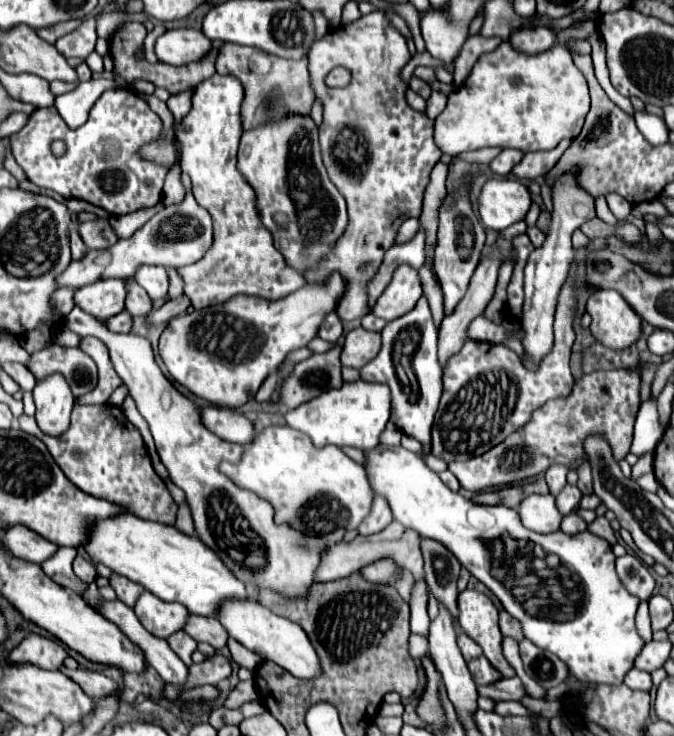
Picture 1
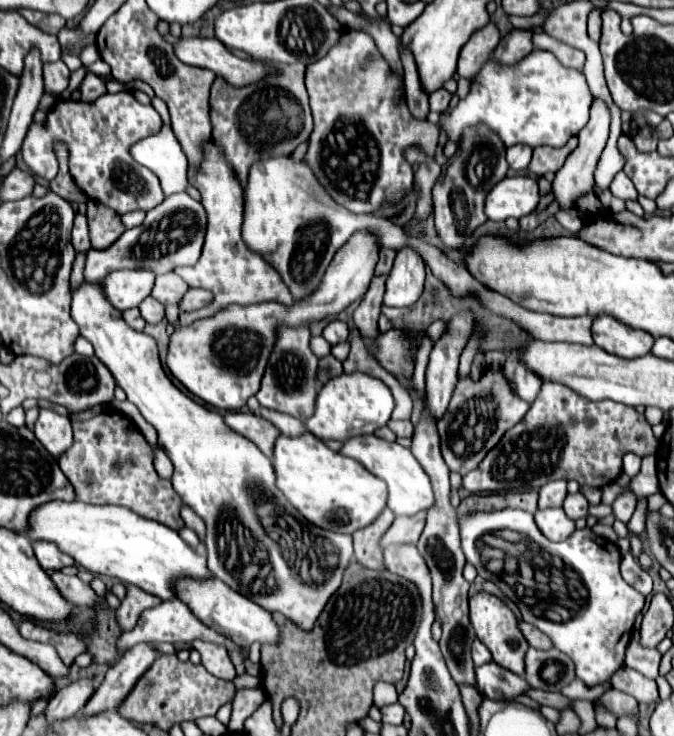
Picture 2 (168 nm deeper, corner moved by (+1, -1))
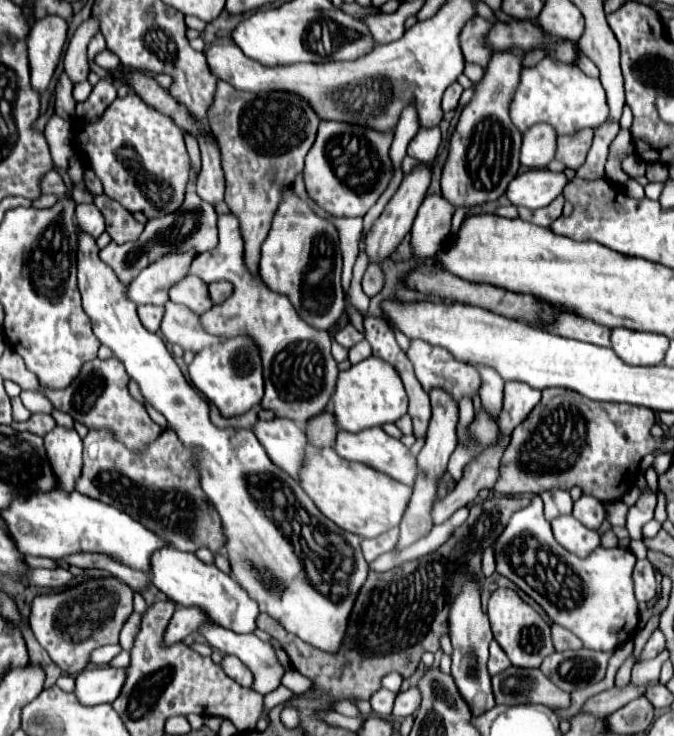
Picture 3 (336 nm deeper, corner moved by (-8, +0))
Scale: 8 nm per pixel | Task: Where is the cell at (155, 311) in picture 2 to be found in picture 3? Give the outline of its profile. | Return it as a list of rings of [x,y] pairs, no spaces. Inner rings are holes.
[[[175,302],[165,304],[161,332],[167,342],[179,344],[183,350],[191,350],[193,354],[199,354],[207,346],[225,342],[225,338],[213,336],[203,330],[199,314],[195,314],[193,310],[185,308],[181,304],[175,304]]]

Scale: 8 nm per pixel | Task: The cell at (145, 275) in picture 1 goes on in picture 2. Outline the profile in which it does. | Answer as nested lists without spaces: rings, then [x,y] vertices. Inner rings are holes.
[[[170,271],[170,273],[156,275],[150,297],[158,299],[160,303],[174,303],[176,305],[182,299],[186,289],[188,289],[188,285],[174,271]]]

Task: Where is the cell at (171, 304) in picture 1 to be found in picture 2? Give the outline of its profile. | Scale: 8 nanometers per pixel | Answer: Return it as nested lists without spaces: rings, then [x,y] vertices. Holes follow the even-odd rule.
[[[188,289],[186,295],[182,297],[182,301],[178,303],[178,309],[180,309],[180,313],[200,309],[200,307],[204,307],[204,303],[208,303],[210,297],[212,297],[212,293],[204,291],[204,289]]]

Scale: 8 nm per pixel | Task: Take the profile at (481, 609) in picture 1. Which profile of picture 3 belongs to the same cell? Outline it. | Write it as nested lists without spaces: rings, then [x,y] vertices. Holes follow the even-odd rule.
[[[497,588],[489,598],[489,622],[495,640],[503,648],[503,652],[509,656],[511,664],[517,668],[539,668],[543,658],[553,654],[553,642],[551,642],[551,626],[543,616],[531,608],[527,602],[521,600],[521,596],[511,588]]]

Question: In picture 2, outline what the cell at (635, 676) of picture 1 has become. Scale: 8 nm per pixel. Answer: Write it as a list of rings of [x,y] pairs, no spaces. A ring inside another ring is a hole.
[[[622,667],[614,677],[612,677],[612,687],[632,695],[638,703],[652,703],[658,701],[658,687],[656,681],[640,675],[638,671],[630,667]]]

